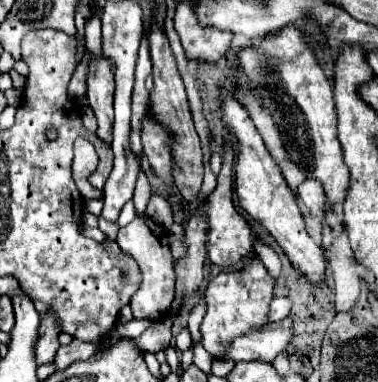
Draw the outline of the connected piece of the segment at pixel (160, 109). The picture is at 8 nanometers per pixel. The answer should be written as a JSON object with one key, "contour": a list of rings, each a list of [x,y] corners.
{"contour":[[[155,21],[149,33],[149,47],[151,47],[151,59],[153,59],[153,79],[155,79],[155,89],[151,93],[151,113],[167,127],[171,127],[173,135],[175,135],[175,143],[173,143],[173,161],[175,161],[175,181],[177,181],[177,189],[183,195],[183,199],[195,199],[201,183],[203,183],[203,155],[201,155],[201,143],[199,143],[199,135],[195,131],[193,119],[191,119],[191,111],[189,111],[189,103],[187,103],[187,95],[185,95],[185,87],[183,81],[179,77],[177,65],[175,65],[175,57],[171,53],[169,41],[167,37],[157,29]]]}

